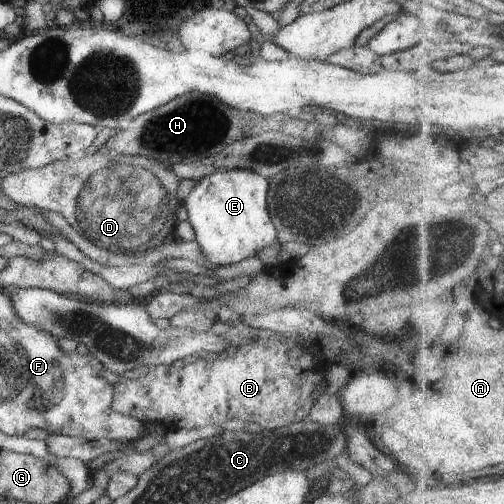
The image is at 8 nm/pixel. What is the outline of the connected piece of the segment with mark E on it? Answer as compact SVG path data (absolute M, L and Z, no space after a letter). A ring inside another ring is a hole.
M219 169L194 182L187 197L181 203L187 211L187 221L194 231L194 240L200 246L208 265L228 266L248 257L276 242L276 231L269 219L266 193L269 178L246 169Z

